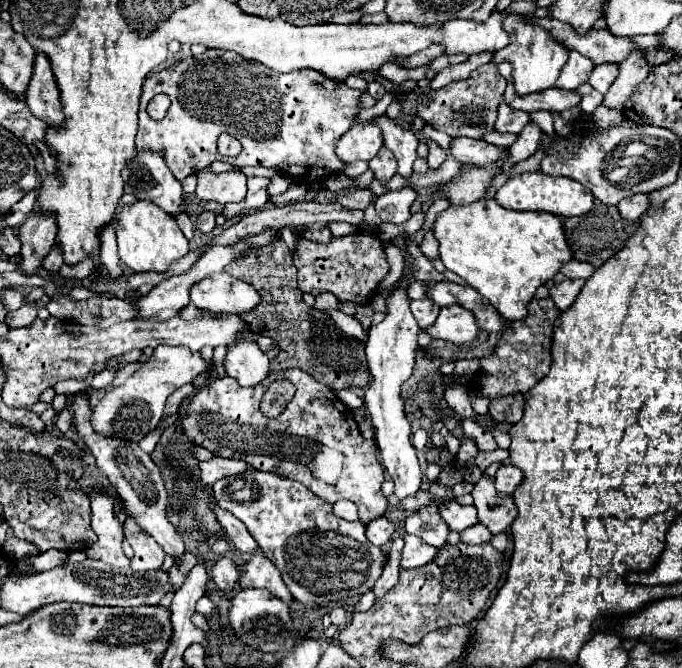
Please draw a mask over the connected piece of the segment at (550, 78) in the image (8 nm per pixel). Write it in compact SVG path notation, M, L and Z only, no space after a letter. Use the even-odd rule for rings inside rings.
M537 8L533 14L509 14L503 22L505 32L509 34L509 44L507 44L507 48L495 52L493 64L511 62L513 84L515 84L515 90L519 96L541 92L541 90L555 86L559 72L569 58L569 52L567 52L567 48L563 48L563 44L559 44L557 40L551 40L551 34L545 28L539 28L539 24L529 22L535 18L545 18L547 12L549 12L547 8Z

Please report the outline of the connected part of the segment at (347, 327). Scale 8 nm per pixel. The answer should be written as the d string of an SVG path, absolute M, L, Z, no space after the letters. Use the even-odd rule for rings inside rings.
M333 310L333 312L329 312L329 316L335 320L335 324L339 324L339 328L347 334L347 336L355 336L355 338L359 338L359 342L367 342L367 330L365 328L361 328L361 324L359 324L359 320L355 318L355 316L351 316L351 314L343 314L341 310Z

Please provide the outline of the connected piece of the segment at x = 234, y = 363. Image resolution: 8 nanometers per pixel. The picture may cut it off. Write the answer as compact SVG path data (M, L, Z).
M239 336L239 340L227 344L223 366L229 376L237 378L241 386L255 386L269 374L269 358L251 338Z

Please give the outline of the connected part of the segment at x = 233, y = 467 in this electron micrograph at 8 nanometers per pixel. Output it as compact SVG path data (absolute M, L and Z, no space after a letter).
M211 458L207 462L199 462L201 468L201 480L207 486L213 486L213 482L221 480L221 478L229 478L229 476L237 476L241 472L247 470L247 464L243 464L241 460L231 460L231 458Z

